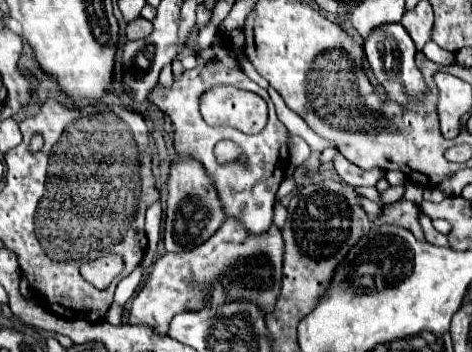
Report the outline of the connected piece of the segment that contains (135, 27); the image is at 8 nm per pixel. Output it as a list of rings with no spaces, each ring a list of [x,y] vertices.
[[[137,17],[135,21],[131,21],[127,25],[127,39],[129,41],[135,41],[135,39],[145,39],[153,29],[153,23],[143,19],[143,17]]]

